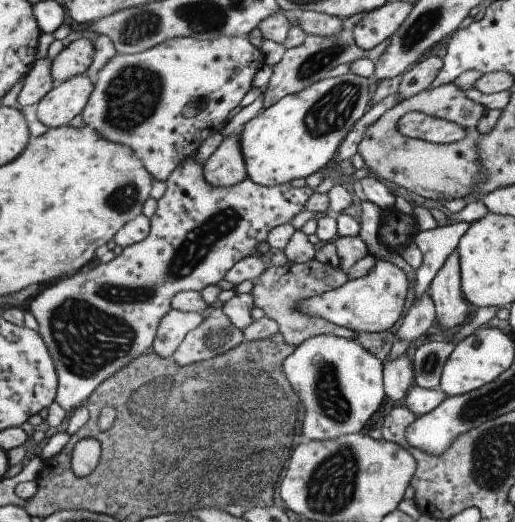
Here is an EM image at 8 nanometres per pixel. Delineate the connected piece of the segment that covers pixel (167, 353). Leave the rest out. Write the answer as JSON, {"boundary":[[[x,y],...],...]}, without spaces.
{"boundary":[[[170,308],[158,323],[150,350],[161,358],[170,357],[184,336],[203,320],[205,314],[206,312],[188,313]]]}

